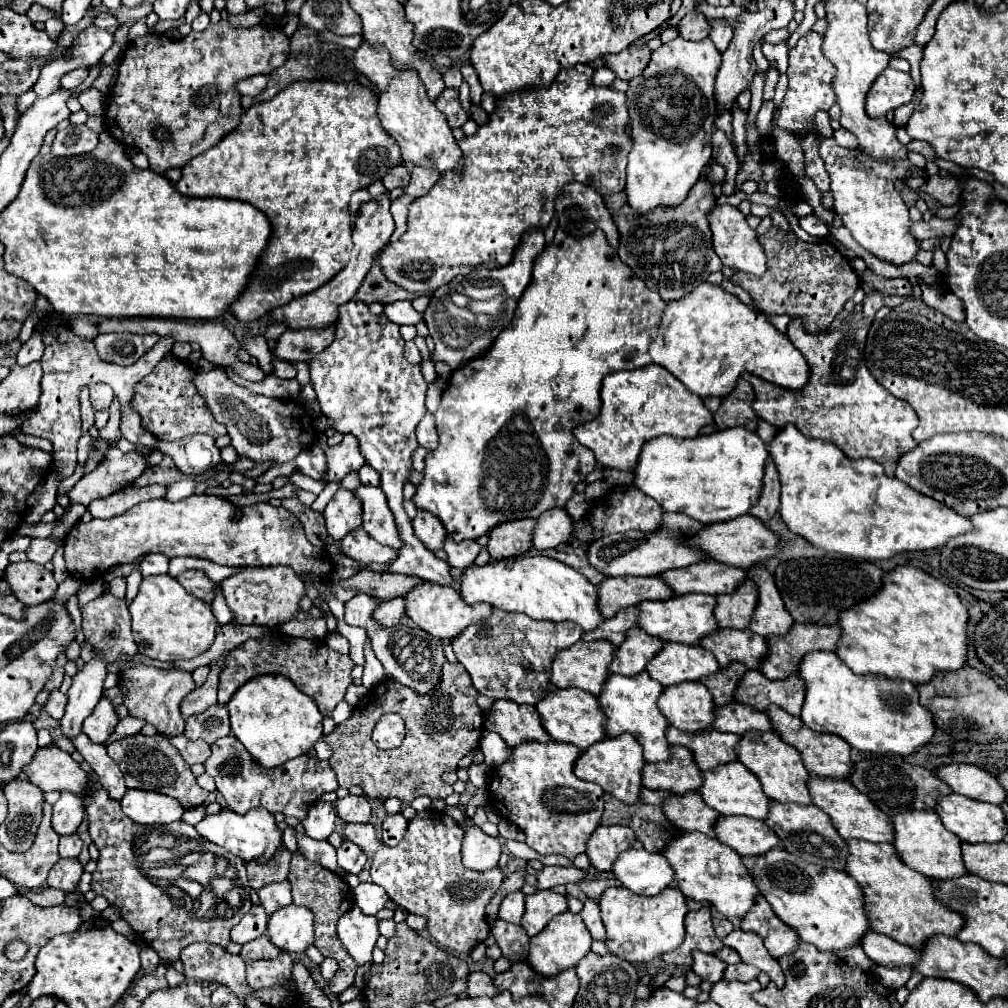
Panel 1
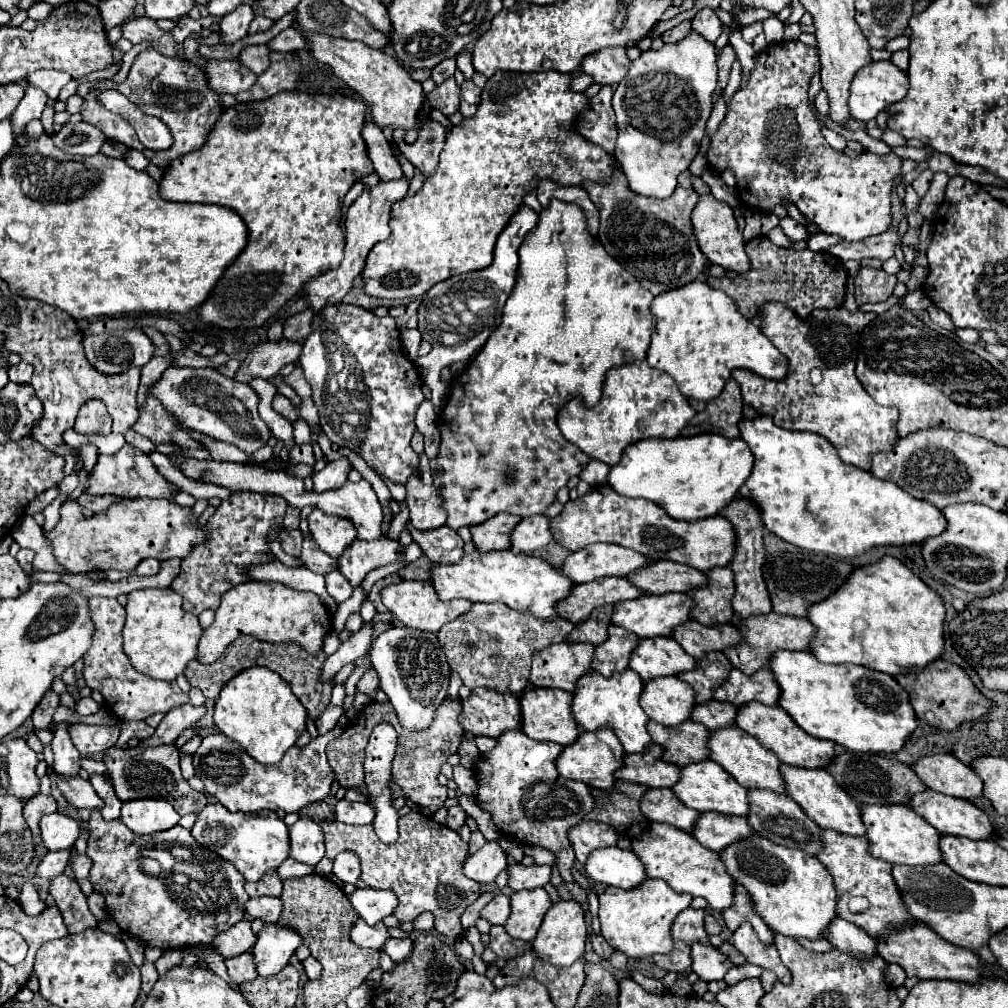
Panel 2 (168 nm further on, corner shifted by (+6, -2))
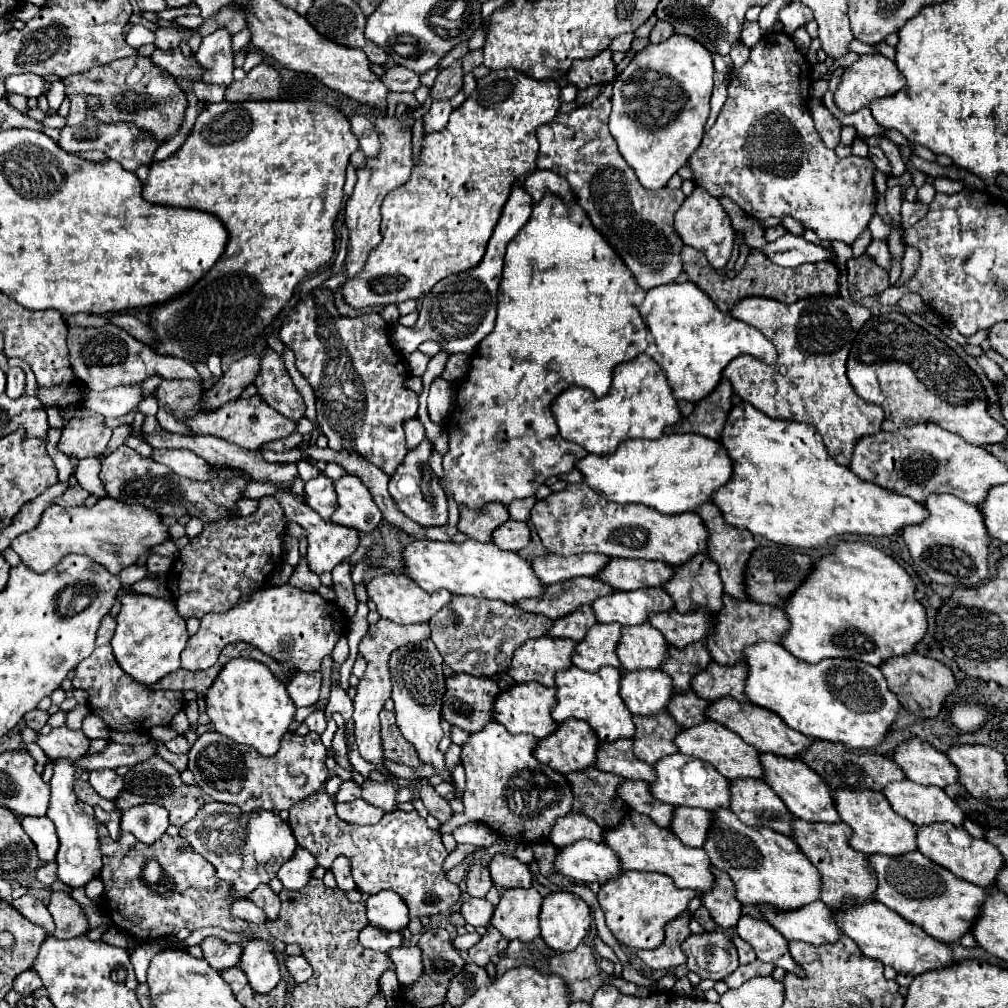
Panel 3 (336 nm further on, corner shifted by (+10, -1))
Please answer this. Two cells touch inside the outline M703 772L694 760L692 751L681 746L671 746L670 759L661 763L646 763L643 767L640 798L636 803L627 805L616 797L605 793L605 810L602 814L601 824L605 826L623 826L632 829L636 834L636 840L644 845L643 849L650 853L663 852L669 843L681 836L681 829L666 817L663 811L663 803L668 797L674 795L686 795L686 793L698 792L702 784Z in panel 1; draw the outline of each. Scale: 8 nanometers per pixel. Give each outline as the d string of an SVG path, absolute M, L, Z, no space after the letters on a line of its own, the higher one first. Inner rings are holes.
M671 746L670 759L661 763L646 763L643 767L643 788L684 796L698 792L703 783L703 772L696 764L692 751L686 747Z
M641 788L639 800L632 805L627 805L627 803L616 799L616 797L605 793L605 810L602 814L601 824L605 826L618 825L628 827L636 834L636 840L644 845L643 849L646 849L646 851L650 853L663 852L669 843L672 843L674 839L678 839L682 834L681 829L677 829L677 827L667 819L663 811L664 801L672 795L673 793L668 791Z

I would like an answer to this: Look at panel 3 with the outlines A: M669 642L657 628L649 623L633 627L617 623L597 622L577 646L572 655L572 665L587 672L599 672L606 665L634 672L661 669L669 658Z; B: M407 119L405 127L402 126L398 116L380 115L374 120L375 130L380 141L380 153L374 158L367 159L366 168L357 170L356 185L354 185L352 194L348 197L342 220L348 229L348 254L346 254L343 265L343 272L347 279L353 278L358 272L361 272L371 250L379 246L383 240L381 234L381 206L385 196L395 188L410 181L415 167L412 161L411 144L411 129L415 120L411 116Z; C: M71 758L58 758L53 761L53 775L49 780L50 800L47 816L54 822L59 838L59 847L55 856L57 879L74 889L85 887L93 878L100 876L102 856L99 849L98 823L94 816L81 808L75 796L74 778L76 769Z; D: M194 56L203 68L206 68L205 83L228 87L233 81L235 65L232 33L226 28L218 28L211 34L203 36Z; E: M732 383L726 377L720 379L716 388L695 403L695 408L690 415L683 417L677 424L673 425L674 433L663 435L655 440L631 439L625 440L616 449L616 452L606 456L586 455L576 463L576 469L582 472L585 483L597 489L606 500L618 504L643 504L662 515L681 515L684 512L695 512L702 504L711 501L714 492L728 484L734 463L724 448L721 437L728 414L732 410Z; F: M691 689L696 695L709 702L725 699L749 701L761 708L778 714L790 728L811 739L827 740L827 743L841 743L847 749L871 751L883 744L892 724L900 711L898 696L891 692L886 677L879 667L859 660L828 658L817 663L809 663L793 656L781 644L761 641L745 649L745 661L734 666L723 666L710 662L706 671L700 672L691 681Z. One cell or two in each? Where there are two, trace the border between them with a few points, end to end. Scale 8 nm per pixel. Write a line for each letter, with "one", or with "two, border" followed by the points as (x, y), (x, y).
A: two, border (622, 626), (621, 637), (615, 648), (621, 668)
B: one
C: one
D: one
E: two, border (674, 433), (699, 433), (720, 441)
F: two, border (745, 661), (748, 671), (744, 691), (749, 700)

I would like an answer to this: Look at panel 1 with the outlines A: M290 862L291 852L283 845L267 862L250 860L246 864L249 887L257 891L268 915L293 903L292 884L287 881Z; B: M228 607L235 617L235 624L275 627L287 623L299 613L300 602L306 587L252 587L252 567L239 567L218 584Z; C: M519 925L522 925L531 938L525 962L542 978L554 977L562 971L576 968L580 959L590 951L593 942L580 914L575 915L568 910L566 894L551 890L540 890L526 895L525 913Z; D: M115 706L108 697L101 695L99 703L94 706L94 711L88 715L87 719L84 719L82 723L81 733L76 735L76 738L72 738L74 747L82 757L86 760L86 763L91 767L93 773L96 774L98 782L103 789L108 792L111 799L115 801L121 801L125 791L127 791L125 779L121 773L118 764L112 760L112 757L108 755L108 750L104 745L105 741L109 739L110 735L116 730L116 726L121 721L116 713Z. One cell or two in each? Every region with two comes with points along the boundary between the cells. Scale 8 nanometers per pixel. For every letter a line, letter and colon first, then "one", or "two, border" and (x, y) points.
A: two, border (286, 880), (270, 882), (257, 891)
B: one
C: two, border (568, 911), (565, 910), (556, 914), (536, 934), (530, 937)
D: two, border (81, 732), (94, 742), (103, 744)

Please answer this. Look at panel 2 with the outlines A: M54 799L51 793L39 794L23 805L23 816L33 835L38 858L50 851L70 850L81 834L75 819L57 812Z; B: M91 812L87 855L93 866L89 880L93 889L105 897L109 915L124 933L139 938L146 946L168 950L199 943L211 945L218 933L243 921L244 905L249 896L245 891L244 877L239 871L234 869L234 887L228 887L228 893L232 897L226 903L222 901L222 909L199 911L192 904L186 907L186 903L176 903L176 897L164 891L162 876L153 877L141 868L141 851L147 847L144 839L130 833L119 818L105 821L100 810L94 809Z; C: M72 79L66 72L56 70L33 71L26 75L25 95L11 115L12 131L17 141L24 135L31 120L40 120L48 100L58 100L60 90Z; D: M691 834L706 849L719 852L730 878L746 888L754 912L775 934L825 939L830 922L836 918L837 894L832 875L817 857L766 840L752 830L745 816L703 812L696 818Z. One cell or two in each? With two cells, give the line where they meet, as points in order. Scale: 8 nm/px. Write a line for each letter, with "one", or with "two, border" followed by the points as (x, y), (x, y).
A: two, border (56, 812), (44, 814), (38, 822), (39, 836), (47, 851)
B: one
C: two, border (27, 86), (36, 86), (48, 99)
D: two, border (755, 832), (747, 837), (730, 842), (719, 852)

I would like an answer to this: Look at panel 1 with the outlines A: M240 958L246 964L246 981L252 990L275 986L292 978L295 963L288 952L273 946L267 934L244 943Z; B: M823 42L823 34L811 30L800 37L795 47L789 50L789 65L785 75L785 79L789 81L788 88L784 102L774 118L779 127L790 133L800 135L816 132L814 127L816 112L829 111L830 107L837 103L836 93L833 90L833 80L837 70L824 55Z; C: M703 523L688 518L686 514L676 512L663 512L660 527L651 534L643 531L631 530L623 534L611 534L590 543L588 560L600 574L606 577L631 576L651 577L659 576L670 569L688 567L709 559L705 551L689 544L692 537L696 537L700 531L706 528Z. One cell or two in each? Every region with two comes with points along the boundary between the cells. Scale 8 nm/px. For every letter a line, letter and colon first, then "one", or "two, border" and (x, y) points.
A: two, border (282, 952), (274, 958), (262, 958), (245, 962)
B: one
C: one

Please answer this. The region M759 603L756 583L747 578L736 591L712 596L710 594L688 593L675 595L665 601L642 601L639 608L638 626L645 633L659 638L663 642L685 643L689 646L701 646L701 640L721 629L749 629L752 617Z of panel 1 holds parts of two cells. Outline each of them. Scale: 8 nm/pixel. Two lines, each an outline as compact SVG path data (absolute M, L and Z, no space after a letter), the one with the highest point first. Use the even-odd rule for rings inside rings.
M747 578L736 591L716 596L714 618L721 629L749 629L752 617L759 603L759 592L756 583Z
M688 593L675 595L665 601L642 601L639 608L638 626L645 633L659 638L663 642L685 643L689 646L701 646L701 640L719 631L714 618L716 596L710 594Z

